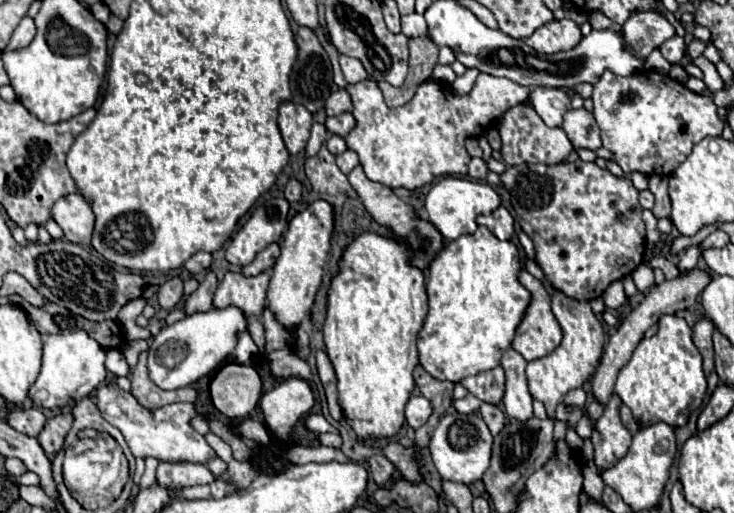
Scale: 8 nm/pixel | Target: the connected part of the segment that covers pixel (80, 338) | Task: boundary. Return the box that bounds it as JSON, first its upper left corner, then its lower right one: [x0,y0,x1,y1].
[30,330,106,410]

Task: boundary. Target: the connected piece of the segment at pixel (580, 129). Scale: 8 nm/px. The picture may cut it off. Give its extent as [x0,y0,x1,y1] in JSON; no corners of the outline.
[562,108,602,150]

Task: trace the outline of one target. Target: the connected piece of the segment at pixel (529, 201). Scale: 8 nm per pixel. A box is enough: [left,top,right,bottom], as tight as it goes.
[502,160,646,300]

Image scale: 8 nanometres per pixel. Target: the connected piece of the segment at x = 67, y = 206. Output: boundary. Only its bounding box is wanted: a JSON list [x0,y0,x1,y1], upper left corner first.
[52,194,94,246]

